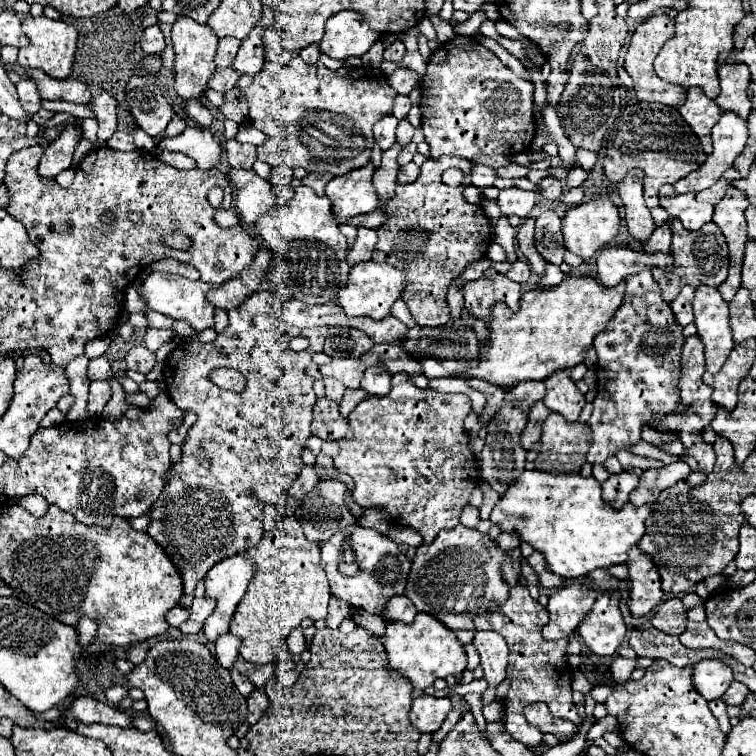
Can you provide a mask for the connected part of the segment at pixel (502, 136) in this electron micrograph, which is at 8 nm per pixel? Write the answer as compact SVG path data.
M455 37L443 45L439 45L429 63L421 81L423 97L423 135L431 147L433 157L441 155L457 155L457 157L475 157L479 153L523 153L529 149L535 137L535 115L533 115L533 83L525 77L515 75L509 67L505 67L495 53L483 47L473 37Z

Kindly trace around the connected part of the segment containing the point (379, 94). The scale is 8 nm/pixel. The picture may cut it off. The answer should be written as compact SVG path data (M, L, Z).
M301 57L291 59L287 65L265 61L259 75L255 75L253 83L243 91L253 127L267 135L267 141L257 147L257 157L261 161L271 167L303 167L305 171L329 171L333 175L345 175L371 161L373 125L393 113L395 99L395 91L387 83L387 75L377 67L341 67L333 71L321 63L309 65Z

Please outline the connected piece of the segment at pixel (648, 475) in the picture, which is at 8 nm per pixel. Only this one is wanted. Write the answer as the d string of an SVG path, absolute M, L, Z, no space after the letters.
M683 461L665 465L665 467L661 467L661 469L647 469L647 471L643 471L637 489L631 491L629 501L631 501L633 505L653 503L663 489L667 489L667 487L675 485L677 481L685 479L689 473L691 473L691 469L689 469L687 463L683 463Z

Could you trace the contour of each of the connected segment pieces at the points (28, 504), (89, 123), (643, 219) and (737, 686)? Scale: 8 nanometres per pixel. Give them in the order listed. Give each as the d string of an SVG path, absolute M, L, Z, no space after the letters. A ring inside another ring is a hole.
M27 495L27 497L23 497L19 501L19 505L25 507L27 511L31 511L35 517L43 517L47 513L47 509L49 509L49 503L39 495Z
M79 119L79 123L83 128L83 137L88 139L93 145L96 145L99 141L97 137L98 124L96 119Z
M633 169L617 187L625 207L625 223L629 227L629 233L633 239L645 243L655 231L655 223L643 199L643 171Z
M731 683L731 687L729 687L729 691L725 691L725 695L721 697L727 705L741 705L743 703L743 699L745 699L745 695L747 695L749 691L747 691L747 687L743 687L743 683Z

